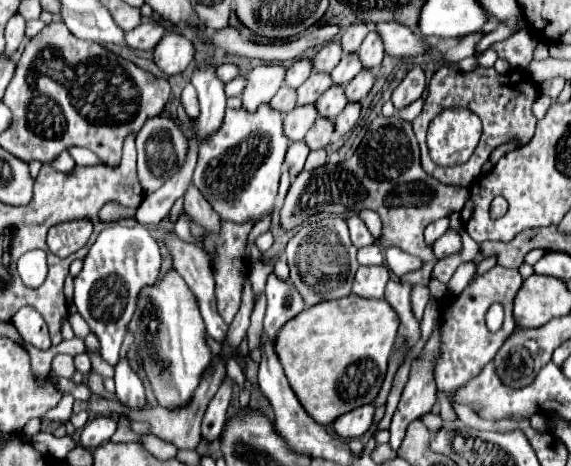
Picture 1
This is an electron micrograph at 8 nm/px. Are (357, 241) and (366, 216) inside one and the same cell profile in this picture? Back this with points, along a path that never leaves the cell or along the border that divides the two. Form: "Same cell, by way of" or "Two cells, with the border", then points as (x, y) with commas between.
Two cells, with the border (359, 215), (360, 219), (364, 221), (366, 227), (368, 228), (368, 231), (370, 231), (370, 233), (375, 237), (376, 241)

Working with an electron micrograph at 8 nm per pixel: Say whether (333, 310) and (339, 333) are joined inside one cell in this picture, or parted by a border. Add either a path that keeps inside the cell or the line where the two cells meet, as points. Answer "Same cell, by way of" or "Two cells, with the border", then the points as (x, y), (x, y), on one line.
Same cell, by way of (339, 322)

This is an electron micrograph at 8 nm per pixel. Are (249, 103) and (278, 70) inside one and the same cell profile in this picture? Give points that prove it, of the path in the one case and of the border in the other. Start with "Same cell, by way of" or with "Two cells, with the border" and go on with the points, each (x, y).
Same cell, by way of (263, 85)

